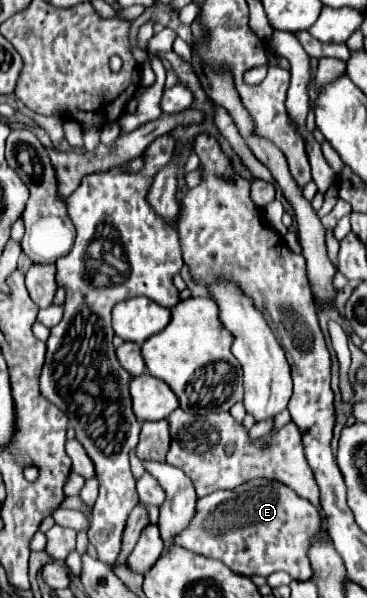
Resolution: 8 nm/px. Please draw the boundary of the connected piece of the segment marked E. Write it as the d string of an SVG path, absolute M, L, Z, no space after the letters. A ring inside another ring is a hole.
M253 479L233 491L215 491L197 499L191 523L173 537L175 545L223 561L237 575L289 573L295 581L313 577L307 549L321 527L319 511L279 481Z

